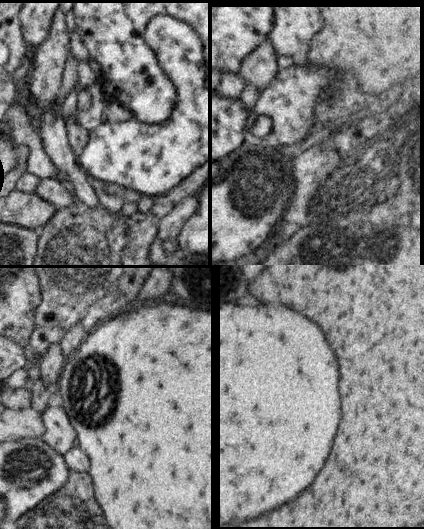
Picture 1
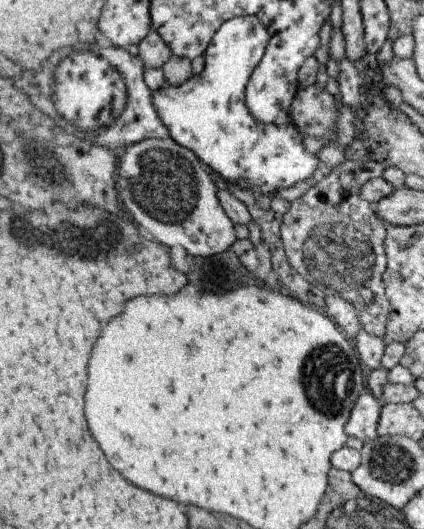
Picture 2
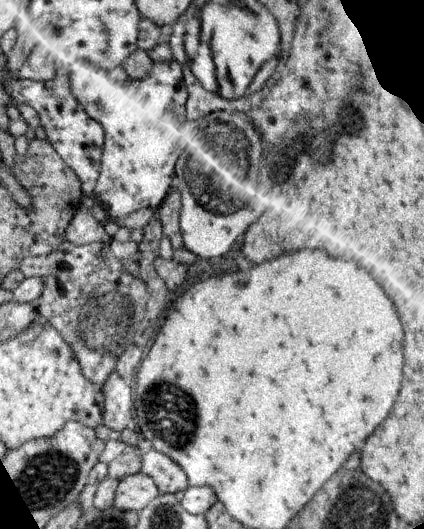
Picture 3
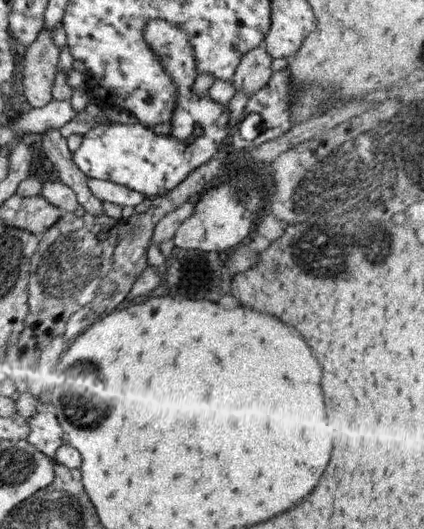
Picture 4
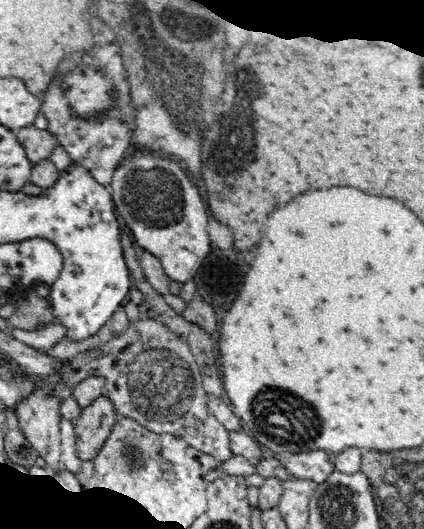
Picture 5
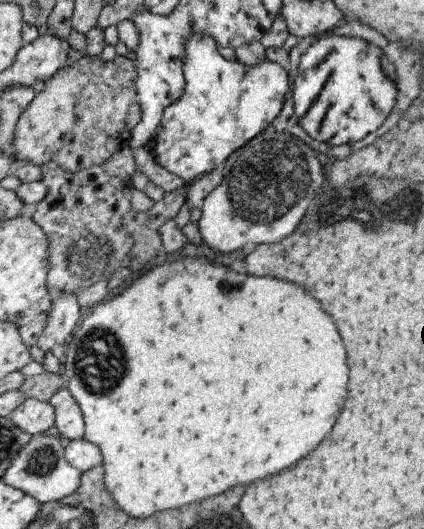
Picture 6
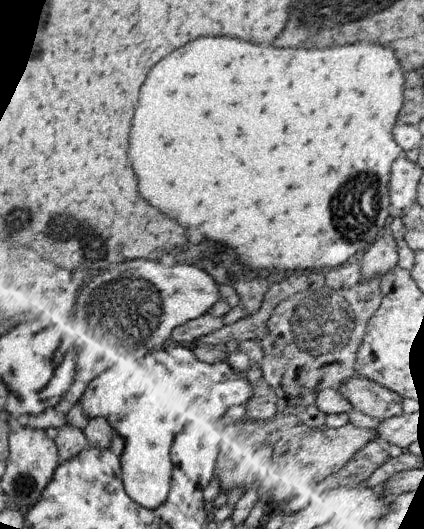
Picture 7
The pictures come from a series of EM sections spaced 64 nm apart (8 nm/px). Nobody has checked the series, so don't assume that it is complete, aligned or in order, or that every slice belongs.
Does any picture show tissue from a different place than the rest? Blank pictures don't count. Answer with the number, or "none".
none

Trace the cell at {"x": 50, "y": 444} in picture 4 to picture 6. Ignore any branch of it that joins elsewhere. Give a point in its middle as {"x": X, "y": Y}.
{"x": 69, "y": 421}

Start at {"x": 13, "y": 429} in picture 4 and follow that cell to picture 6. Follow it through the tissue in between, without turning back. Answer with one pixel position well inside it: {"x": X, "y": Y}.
{"x": 35, "y": 418}

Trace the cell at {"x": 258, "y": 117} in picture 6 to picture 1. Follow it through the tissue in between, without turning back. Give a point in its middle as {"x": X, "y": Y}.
{"x": 146, "y": 158}

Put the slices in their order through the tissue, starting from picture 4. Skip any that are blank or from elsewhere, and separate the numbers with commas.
4, 1, 5, 2, 7, 3, 6

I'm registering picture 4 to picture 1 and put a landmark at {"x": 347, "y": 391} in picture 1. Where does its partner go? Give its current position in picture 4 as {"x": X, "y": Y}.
{"x": 336, "y": 393}

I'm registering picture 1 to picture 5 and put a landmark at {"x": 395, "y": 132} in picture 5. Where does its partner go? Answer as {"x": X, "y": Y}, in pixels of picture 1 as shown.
{"x": 407, "y": 389}

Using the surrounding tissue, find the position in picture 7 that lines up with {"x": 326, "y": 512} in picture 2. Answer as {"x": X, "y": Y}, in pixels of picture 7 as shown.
{"x": 416, "y": 80}

